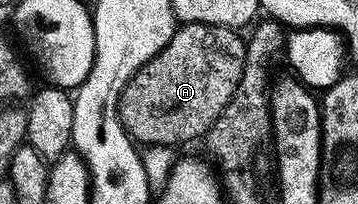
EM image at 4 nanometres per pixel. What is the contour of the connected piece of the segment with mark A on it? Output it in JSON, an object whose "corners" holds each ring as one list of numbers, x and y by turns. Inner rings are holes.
{"corners":[[180,23,172,40,146,65,134,73,124,92,120,95,120,123,129,137,137,144,165,143,172,147,175,143,192,143,195,139,203,140,208,130,218,121,226,105,242,81,242,69,246,61,246,39,237,28,223,27,213,23]]}

